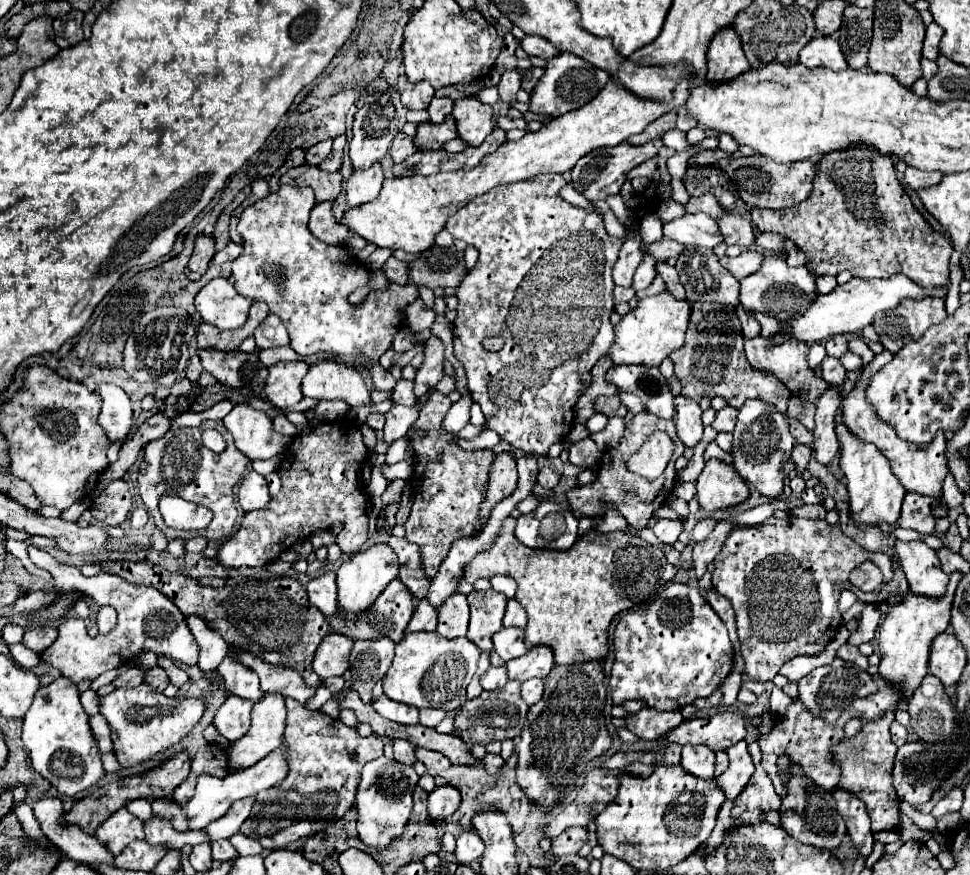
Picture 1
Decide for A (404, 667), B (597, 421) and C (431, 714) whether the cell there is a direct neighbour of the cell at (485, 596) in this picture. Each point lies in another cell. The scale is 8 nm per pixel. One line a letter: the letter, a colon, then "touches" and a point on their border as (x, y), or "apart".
A: touches (474, 643)
B: apart
C: apart

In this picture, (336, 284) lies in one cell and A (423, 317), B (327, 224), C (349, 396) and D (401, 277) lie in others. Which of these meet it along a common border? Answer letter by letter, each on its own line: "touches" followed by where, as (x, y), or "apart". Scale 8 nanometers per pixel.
A: touches (409, 303)
B: touches (317, 237)
C: touches (346, 363)
D: touches (399, 284)

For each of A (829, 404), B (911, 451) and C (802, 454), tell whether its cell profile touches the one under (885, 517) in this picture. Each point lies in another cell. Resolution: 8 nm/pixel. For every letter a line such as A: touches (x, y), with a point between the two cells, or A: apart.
A: touches (836, 434)
B: touches (874, 448)
C: apart

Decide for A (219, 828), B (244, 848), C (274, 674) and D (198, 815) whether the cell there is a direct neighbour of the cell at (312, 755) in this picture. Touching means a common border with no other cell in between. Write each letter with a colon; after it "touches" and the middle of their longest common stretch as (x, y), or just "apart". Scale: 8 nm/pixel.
A: touches (247, 816)
B: touches (254, 840)
C: touches (294, 699)
D: touches (288, 763)

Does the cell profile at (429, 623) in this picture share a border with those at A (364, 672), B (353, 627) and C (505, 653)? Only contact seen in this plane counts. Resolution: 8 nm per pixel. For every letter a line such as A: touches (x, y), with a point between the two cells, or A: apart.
A: apart
B: touches (411, 616)
C: apart

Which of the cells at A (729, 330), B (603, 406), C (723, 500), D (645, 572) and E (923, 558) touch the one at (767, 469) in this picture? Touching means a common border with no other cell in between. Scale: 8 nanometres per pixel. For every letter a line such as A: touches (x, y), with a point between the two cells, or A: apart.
A: touches (763, 401)
B: apart
C: touches (741, 476)
D: apart
E: apart

